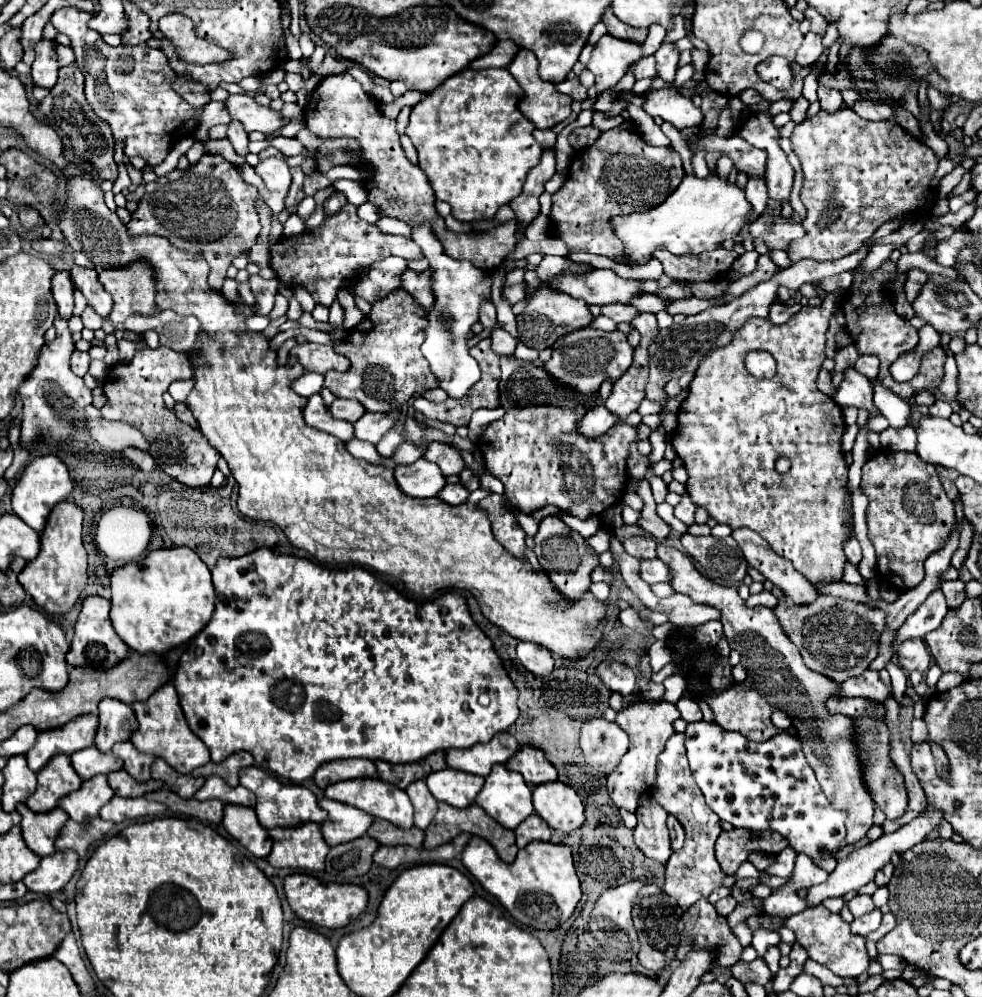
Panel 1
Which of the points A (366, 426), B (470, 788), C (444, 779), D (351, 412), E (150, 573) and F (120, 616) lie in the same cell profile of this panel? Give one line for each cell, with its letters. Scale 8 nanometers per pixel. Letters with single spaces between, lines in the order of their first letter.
A
B C
D
E F

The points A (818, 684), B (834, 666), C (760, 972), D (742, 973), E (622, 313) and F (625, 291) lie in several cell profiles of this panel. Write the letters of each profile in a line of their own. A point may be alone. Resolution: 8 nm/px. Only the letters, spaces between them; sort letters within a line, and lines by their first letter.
A
B
C D
E
F

